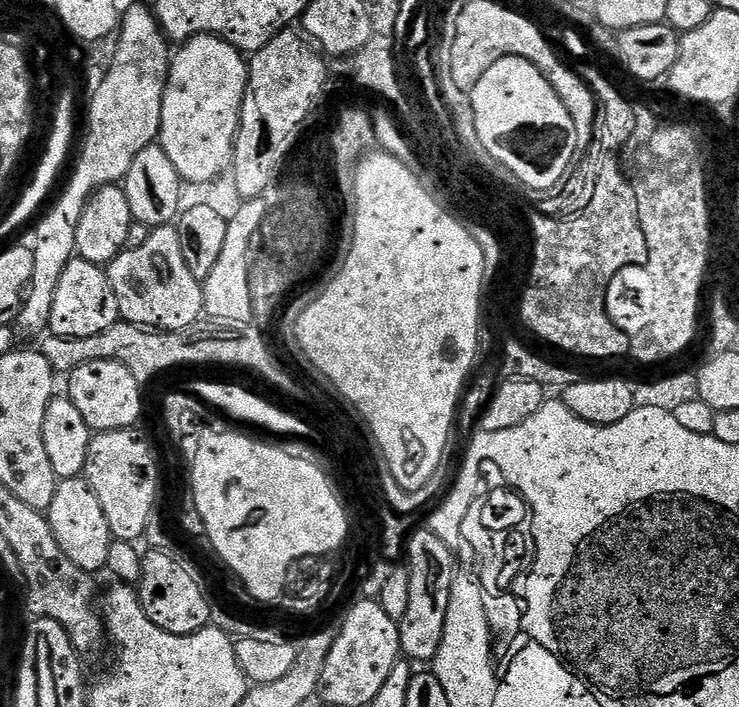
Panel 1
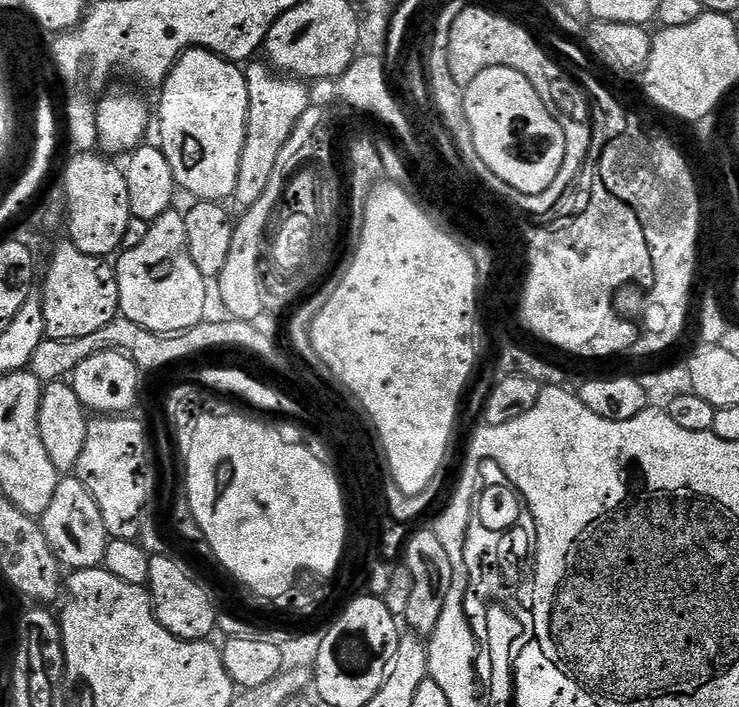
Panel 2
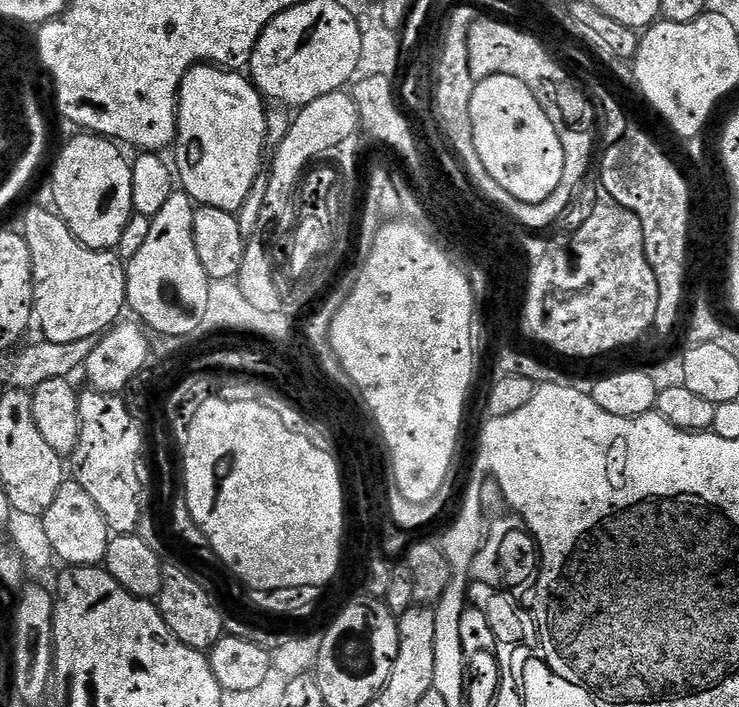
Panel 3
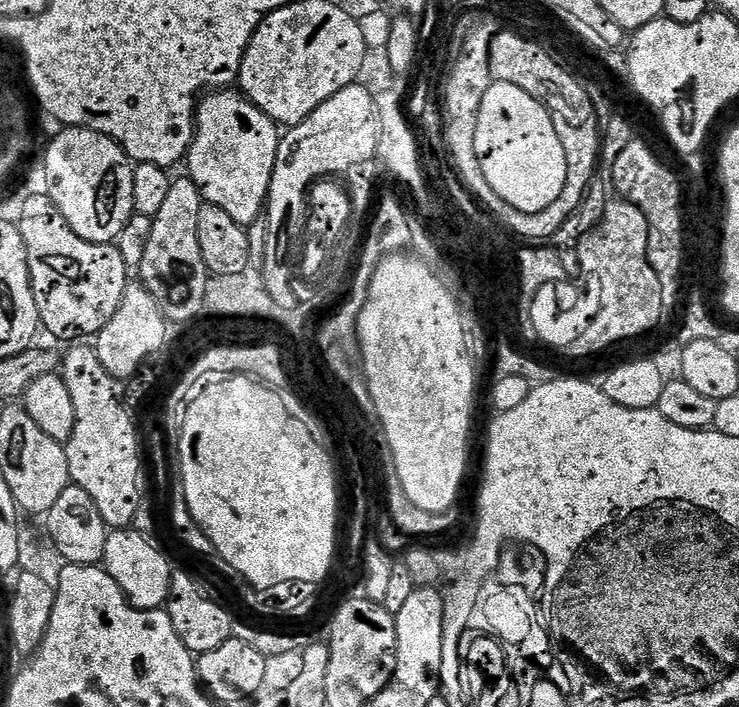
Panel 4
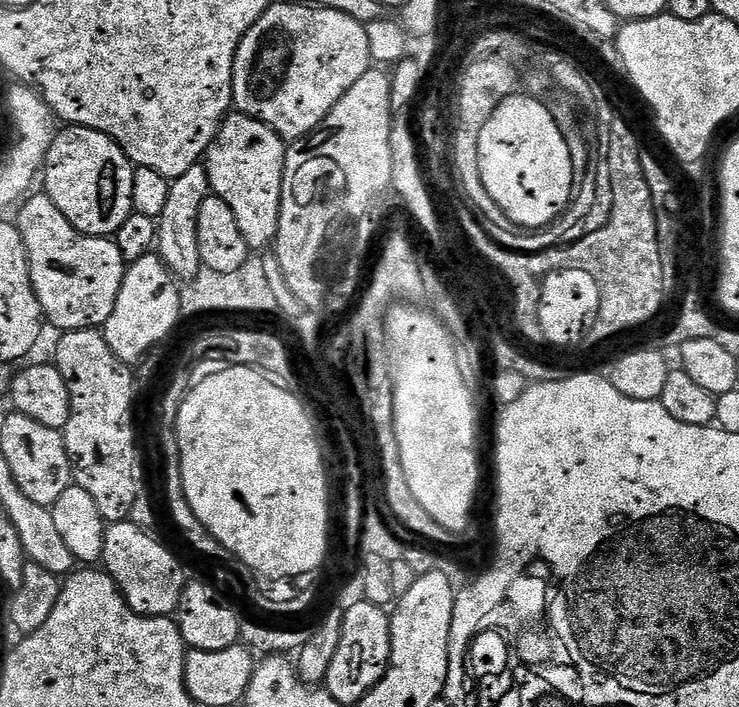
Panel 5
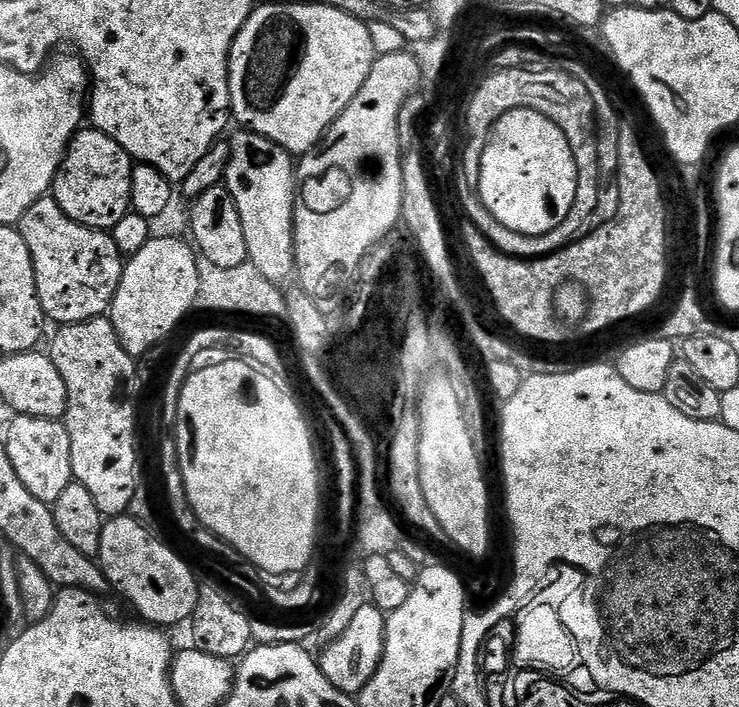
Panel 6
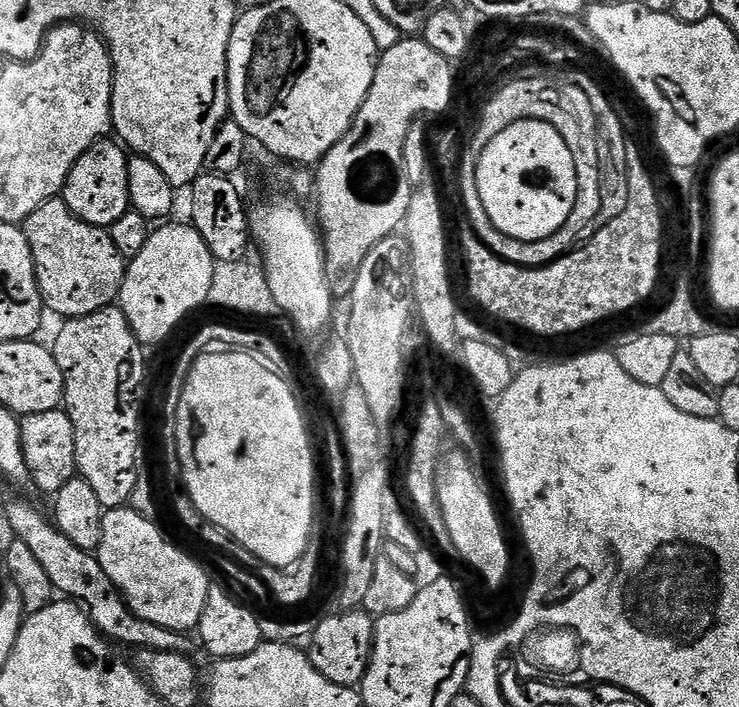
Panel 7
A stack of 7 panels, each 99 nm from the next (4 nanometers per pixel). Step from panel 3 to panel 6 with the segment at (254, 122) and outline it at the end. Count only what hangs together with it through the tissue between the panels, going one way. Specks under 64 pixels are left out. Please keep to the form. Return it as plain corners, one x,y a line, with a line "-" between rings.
247,130
237,131
236,137
230,140
230,162
226,166
223,183
234,198
234,206
238,206
238,214
242,218
242,230
246,237
246,254
248,263
262,273
262,278
270,278
270,282
277,286
283,285
287,276
291,277
296,271
294,250
294,214
298,199
298,185
296,183
296,168
293,153
282,146
262,138
262,134

